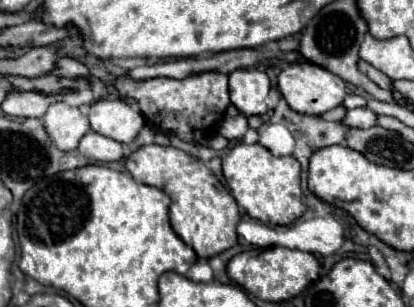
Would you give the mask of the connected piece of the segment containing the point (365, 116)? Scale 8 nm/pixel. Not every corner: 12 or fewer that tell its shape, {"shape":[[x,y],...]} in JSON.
{"shape":[[368,107],[350,109],[344,117],[348,127],[370,129],[376,113]]}

